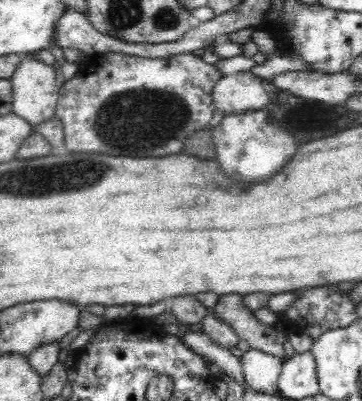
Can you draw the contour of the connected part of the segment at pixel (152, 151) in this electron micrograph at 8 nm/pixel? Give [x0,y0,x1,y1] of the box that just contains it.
[55,52,222,158]

